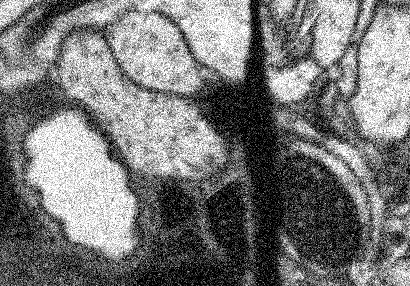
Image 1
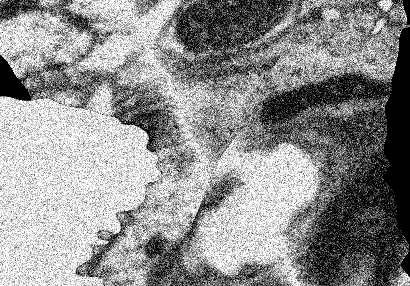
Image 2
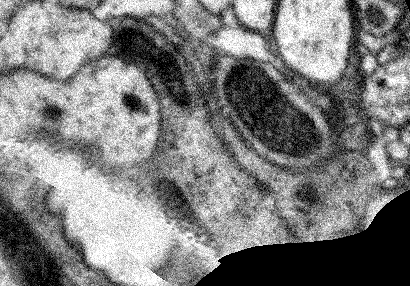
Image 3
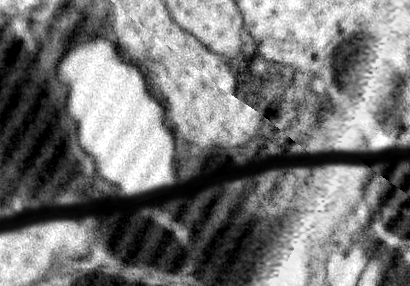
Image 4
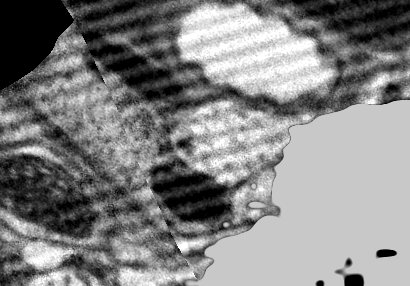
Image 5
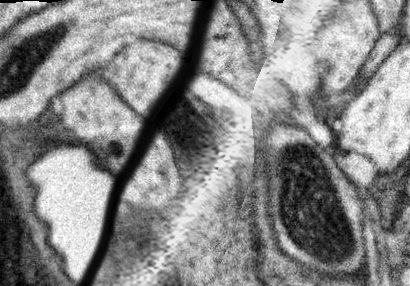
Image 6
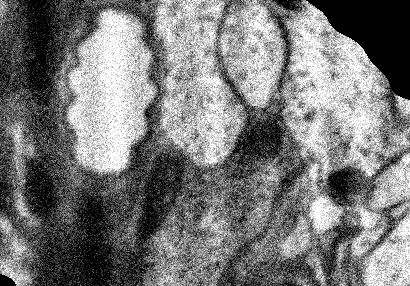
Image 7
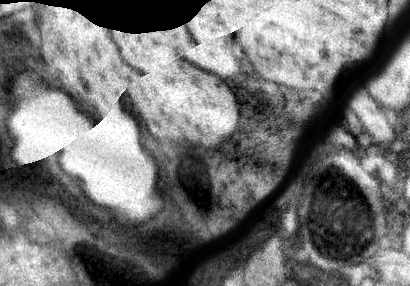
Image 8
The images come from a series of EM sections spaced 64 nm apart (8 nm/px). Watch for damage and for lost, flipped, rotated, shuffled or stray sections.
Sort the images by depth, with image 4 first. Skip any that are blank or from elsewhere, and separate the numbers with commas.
4, 8, 7, 1, 5, 6, 2, 3

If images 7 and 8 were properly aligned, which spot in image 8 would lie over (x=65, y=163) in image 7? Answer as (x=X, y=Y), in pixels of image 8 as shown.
(x=112, y=235)

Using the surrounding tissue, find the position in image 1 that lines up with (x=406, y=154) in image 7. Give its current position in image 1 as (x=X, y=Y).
(x=299, y=26)

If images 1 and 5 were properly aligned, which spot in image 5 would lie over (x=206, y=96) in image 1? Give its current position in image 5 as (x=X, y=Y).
(x=223, y=200)

